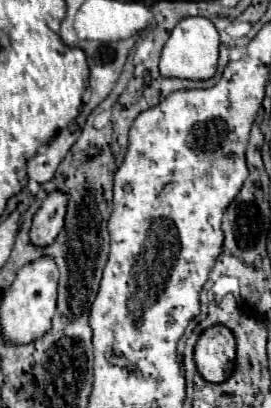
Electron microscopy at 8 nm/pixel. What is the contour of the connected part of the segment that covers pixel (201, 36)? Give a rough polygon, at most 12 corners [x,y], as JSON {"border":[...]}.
{"border":[[201,16],[183,18],[165,42],[159,72],[207,80],[219,32]]}

